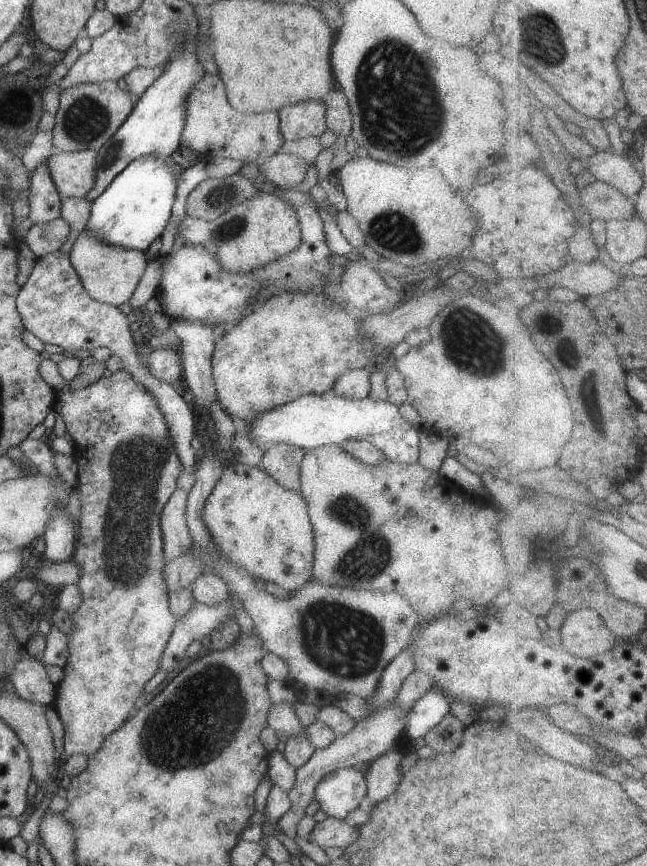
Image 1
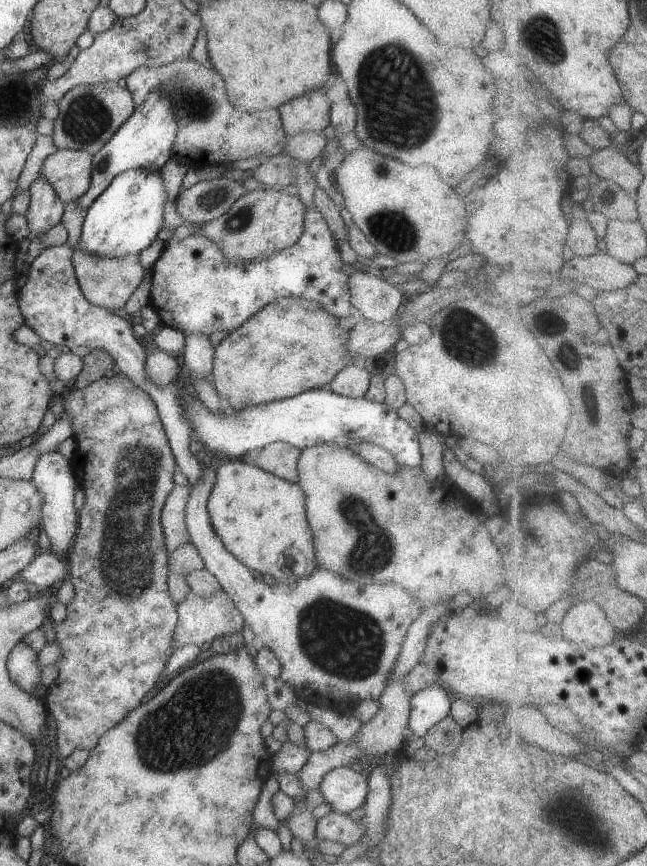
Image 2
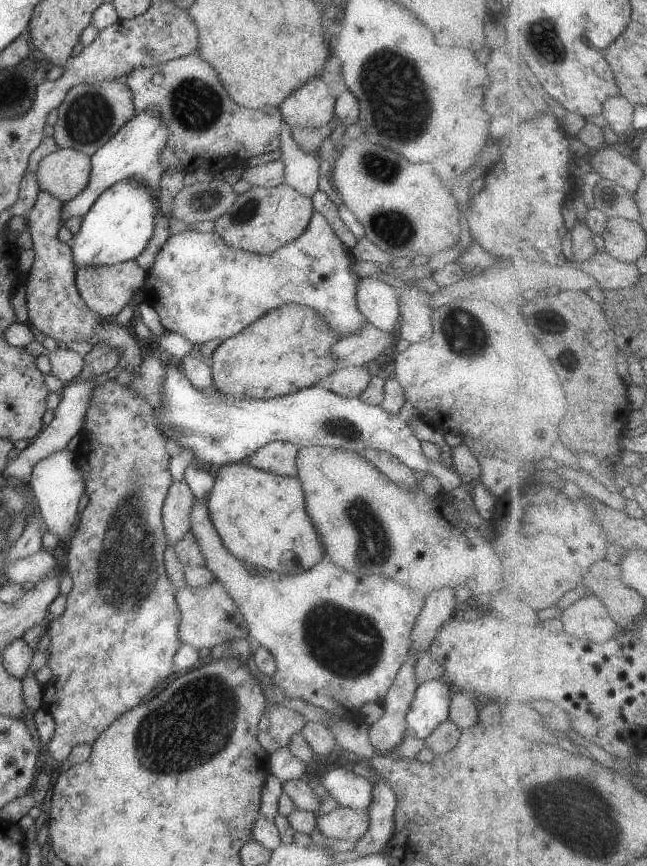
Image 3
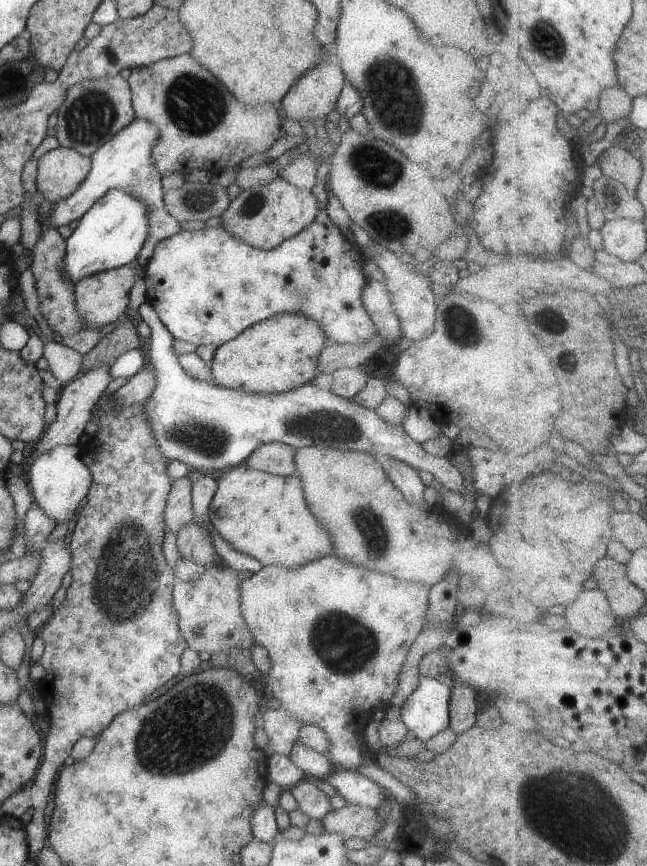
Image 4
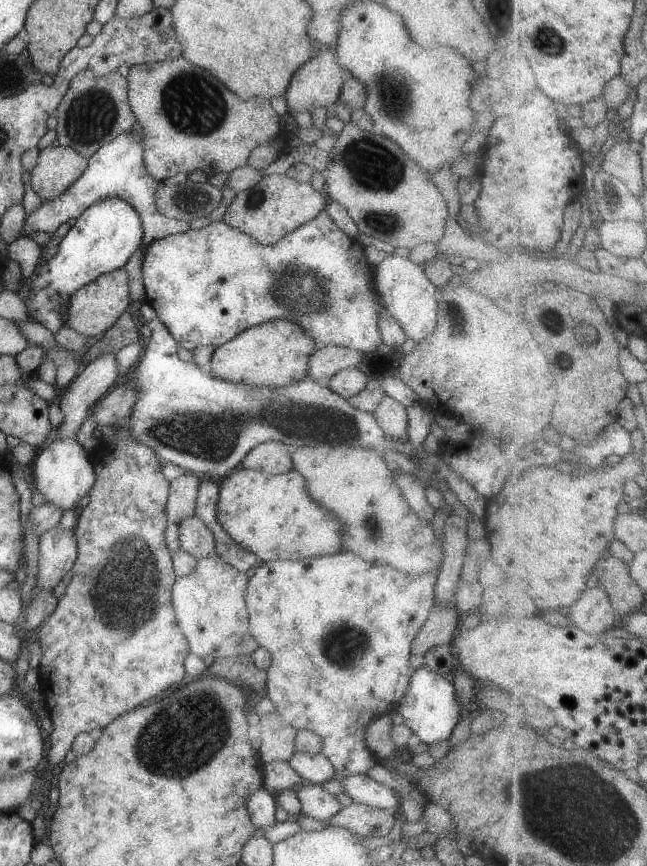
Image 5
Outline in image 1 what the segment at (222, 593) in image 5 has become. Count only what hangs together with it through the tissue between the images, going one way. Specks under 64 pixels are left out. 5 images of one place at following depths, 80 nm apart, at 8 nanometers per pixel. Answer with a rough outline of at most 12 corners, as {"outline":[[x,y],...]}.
{"outline":[[229,600],[212,607],[194,602],[176,620],[161,651],[166,673],[223,621],[234,620]]}

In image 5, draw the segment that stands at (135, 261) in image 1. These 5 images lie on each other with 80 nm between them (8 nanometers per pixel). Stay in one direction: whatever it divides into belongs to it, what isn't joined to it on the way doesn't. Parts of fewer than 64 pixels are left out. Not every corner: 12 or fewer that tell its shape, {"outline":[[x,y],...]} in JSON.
{"outline":[[125,269],[71,294],[67,328],[87,338],[109,329],[130,302]]}

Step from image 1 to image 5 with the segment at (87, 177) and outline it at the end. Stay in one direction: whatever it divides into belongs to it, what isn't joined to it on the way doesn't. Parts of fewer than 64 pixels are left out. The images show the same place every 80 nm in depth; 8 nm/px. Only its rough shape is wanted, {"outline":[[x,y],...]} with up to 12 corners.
{"outline":[[69,147],[38,151],[29,184],[59,196],[88,165]]}

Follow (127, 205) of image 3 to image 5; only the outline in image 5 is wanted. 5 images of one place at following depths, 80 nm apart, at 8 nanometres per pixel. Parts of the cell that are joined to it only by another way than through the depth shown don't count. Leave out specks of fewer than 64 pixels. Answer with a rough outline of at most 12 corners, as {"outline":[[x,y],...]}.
{"outline":[[94,202],[16,294],[54,335],[71,294],[123,267],[145,228]]}

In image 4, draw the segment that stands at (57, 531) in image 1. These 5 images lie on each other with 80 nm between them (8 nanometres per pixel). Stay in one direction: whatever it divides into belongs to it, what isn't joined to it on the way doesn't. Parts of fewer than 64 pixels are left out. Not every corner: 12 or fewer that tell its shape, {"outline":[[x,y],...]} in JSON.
{"outline":[[77,445],[29,466],[27,488],[49,519],[70,522],[91,473]]}

